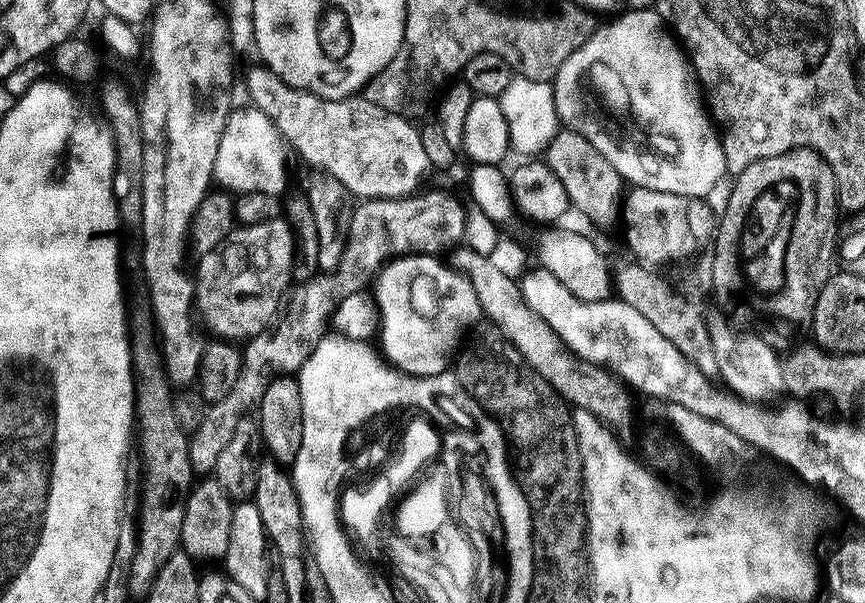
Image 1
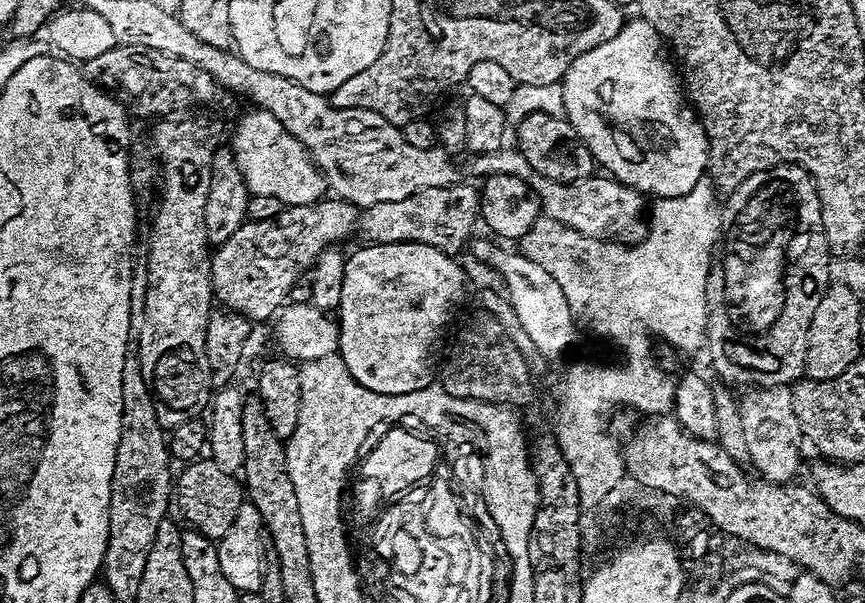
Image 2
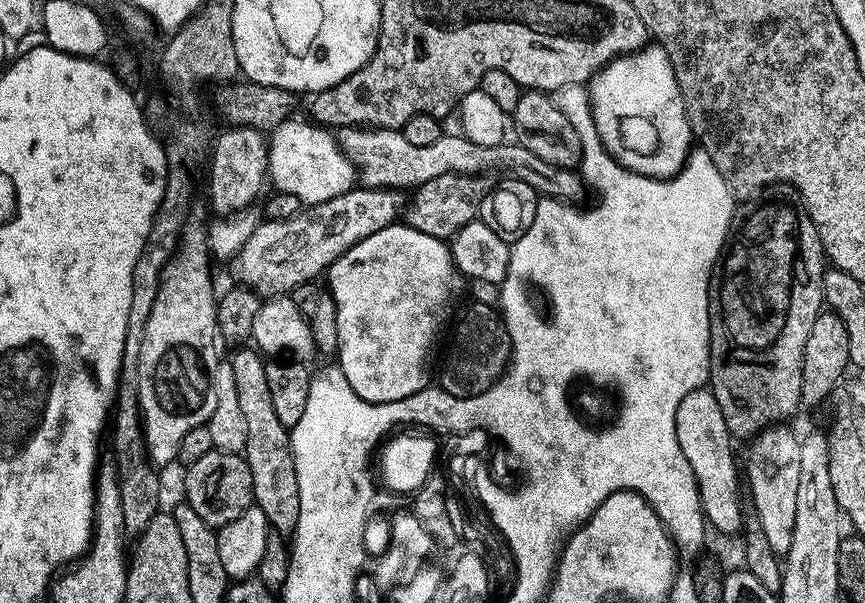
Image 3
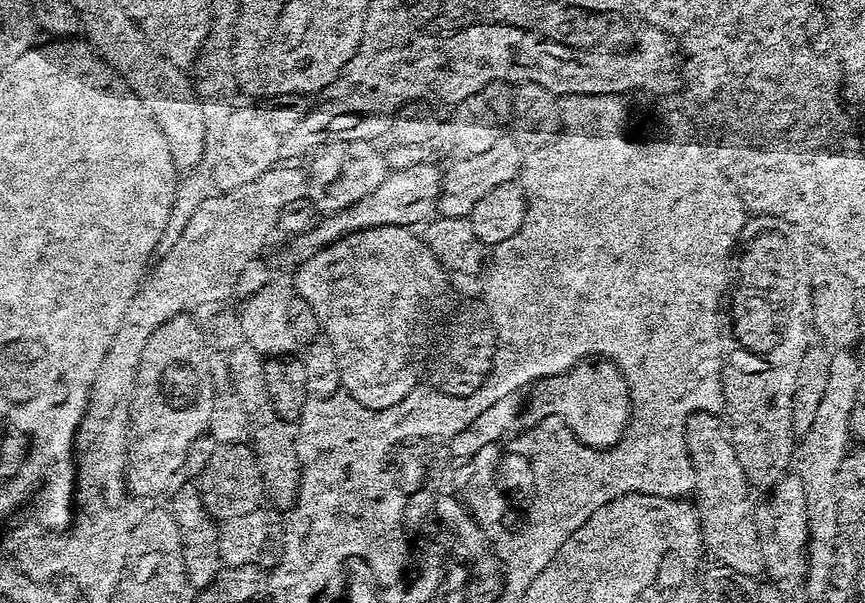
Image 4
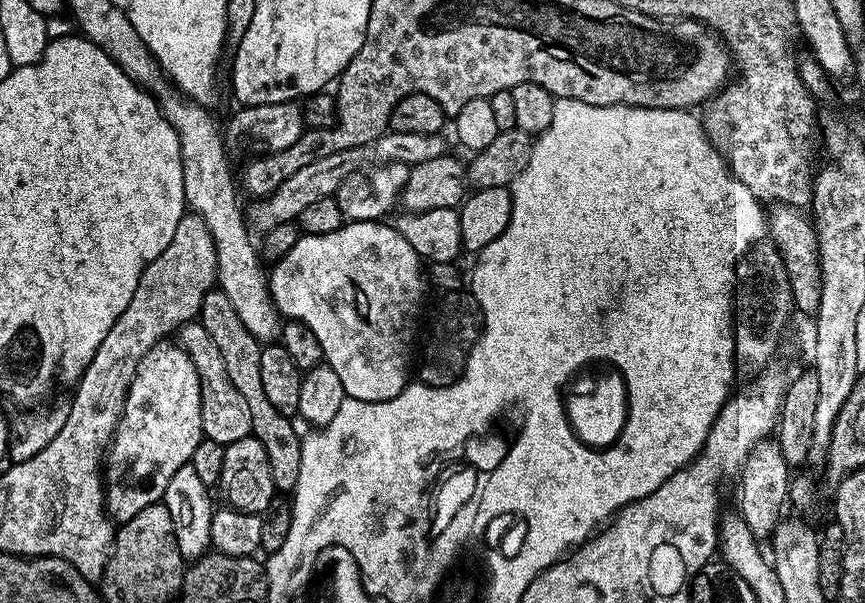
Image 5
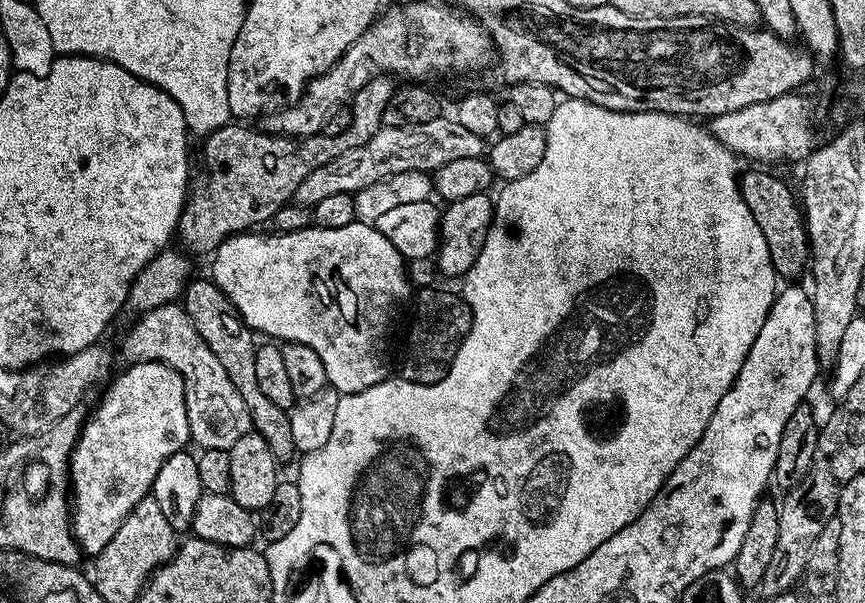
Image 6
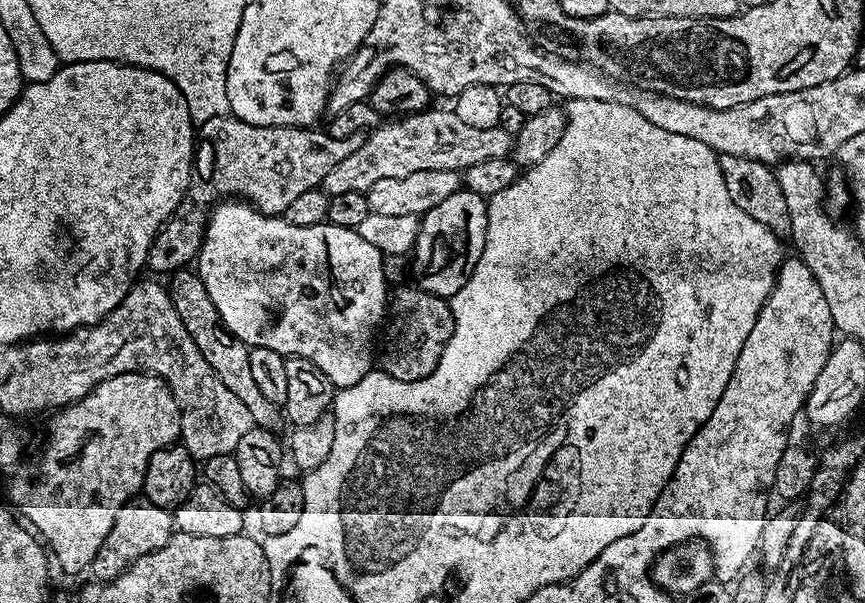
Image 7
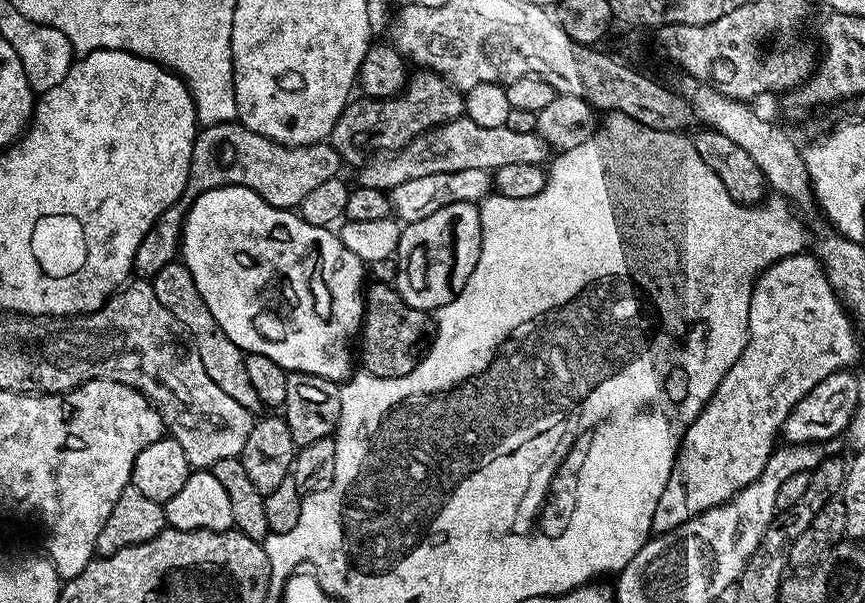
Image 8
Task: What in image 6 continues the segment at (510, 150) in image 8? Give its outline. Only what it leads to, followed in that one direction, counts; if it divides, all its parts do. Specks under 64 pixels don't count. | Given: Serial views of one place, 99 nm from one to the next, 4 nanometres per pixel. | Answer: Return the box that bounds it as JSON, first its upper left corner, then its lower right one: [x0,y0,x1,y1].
[294,114,486,206]

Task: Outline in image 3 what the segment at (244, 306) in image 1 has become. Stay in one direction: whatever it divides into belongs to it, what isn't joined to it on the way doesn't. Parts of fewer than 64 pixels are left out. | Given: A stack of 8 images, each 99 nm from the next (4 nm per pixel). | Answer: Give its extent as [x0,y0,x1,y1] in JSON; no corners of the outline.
[230,186,406,298]

